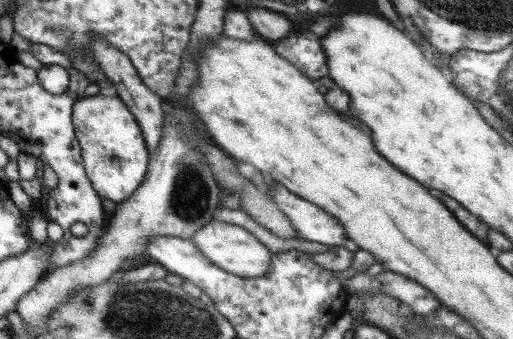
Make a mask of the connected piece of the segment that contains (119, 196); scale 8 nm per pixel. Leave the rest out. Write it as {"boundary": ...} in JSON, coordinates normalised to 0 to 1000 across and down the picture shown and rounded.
{"boundary":[[[211,274],[148,295],[140,307],[138,354],[166,519],[189,578],[226,599],[248,587],[277,543],[290,460],[259,339],[222,274]]]}

